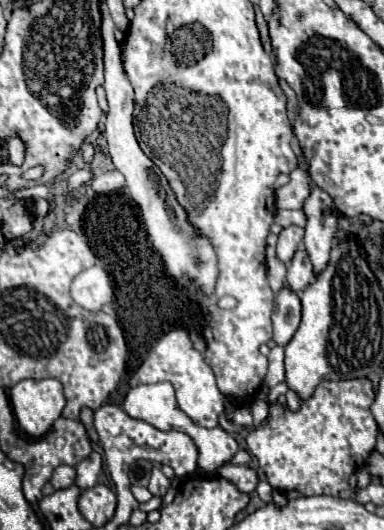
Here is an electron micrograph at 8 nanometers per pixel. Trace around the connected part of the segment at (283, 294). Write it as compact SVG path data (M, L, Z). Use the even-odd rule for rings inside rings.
M281 288L275 296L275 310L273 310L273 342L285 346L301 322L301 302L291 288Z

